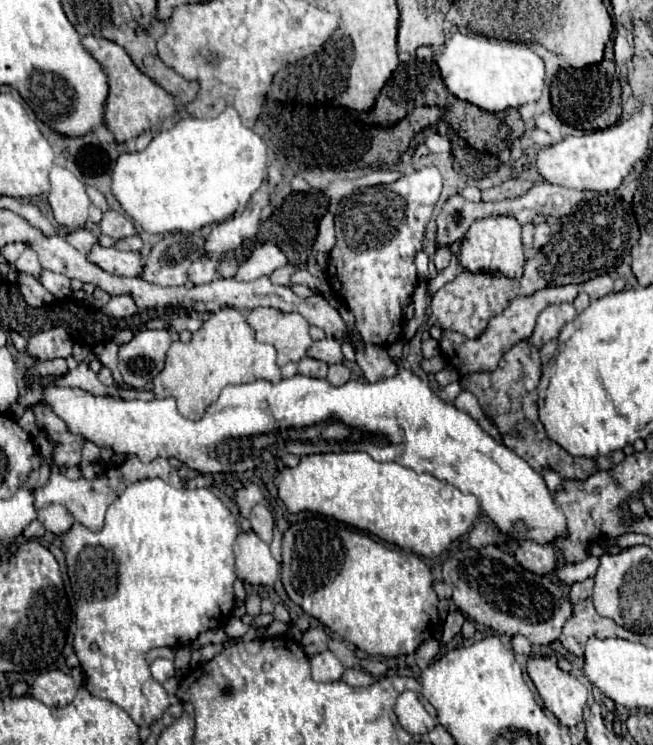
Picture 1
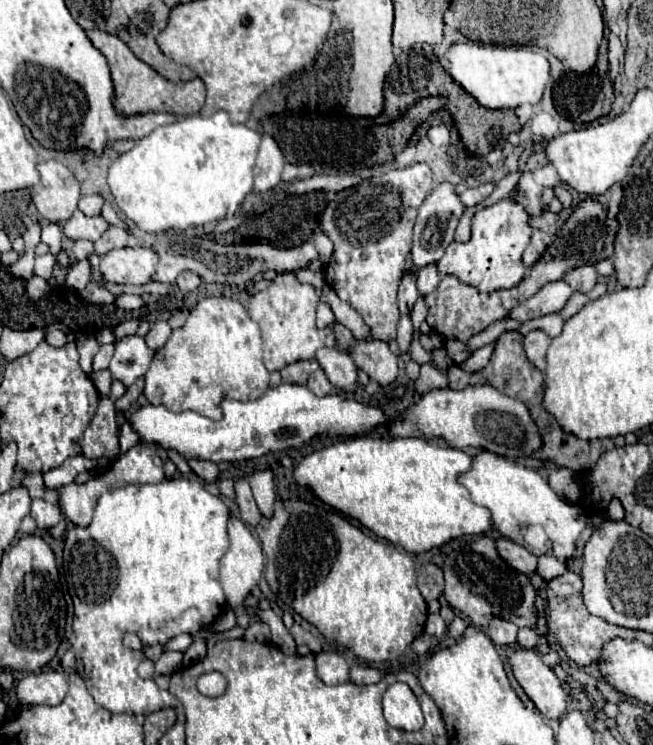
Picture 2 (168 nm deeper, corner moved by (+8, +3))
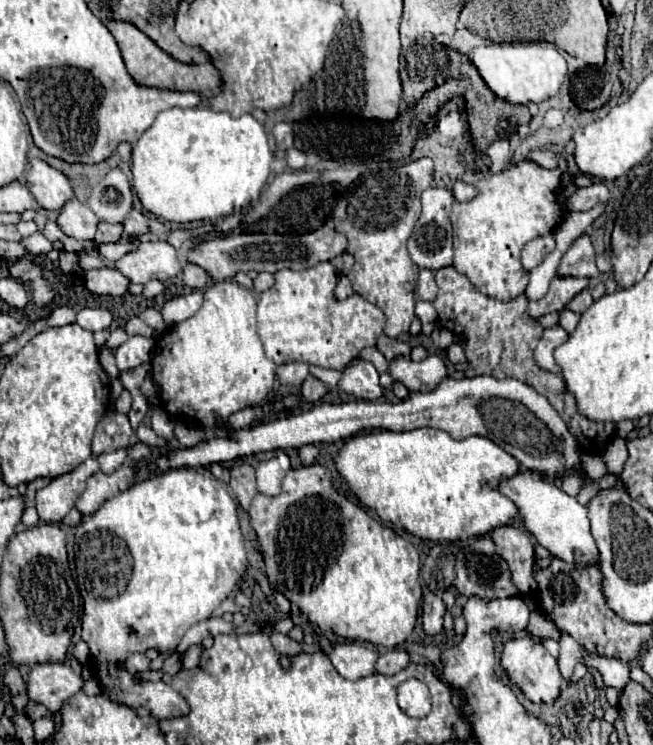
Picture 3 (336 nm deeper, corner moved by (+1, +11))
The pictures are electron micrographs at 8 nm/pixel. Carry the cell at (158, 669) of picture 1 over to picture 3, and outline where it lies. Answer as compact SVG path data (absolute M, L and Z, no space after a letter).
M134 653L128 661L126 661L126 667L128 671L132 673L142 673L142 671L148 671L150 669L150 659L142 653Z

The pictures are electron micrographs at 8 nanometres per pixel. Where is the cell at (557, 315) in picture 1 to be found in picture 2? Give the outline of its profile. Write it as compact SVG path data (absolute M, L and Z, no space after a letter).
M529 331L525 335L525 353L527 359L543 373L545 371L545 353L551 343L551 337L543 331Z

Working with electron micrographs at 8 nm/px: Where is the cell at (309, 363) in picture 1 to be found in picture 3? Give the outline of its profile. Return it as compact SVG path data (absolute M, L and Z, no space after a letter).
M296 361L296 363L286 363L286 365L280 365L276 367L276 375L280 379L282 385L286 387L300 387L304 383L304 379L308 377L308 371L310 365L304 363L304 361Z

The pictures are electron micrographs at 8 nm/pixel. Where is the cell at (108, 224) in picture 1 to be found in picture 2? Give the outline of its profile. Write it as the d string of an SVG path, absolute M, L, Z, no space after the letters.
M75 211L65 223L63 223L63 233L71 239L71 241L79 241L79 239L89 239L89 241L97 241L105 231L107 231L109 223L97 215L97 217L87 217L81 211Z

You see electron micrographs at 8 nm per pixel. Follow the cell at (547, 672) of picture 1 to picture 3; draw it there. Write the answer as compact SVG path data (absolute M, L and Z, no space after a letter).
M520 637L520 639L512 639L504 645L502 651L502 667L508 671L510 679L524 691L524 695L532 701L532 703L546 703L552 705L564 687L564 679L558 671L558 663L556 659L544 649L544 645L532 637Z

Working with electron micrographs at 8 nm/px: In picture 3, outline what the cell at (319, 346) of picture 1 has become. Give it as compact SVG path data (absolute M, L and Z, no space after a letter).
M360 357L352 359L350 365L342 371L338 387L350 395L356 395L358 399L368 401L374 401L382 395L382 387L378 383L378 371L370 361Z

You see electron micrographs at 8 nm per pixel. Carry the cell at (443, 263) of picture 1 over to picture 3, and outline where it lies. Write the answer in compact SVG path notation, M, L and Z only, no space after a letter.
M422 269L418 275L418 299L434 301L438 293L438 285L434 281L434 273L430 269Z

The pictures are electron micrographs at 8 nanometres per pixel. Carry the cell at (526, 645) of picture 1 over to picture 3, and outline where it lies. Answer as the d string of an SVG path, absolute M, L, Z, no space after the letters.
M534 611L530 615L530 623L526 627L526 631L536 637L536 639L546 639L546 637L552 637L552 639L558 639L560 637L560 631L558 627L540 611Z

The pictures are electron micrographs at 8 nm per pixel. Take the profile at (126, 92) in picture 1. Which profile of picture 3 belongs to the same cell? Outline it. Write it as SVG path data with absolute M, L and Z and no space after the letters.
M106 21L104 25L114 35L116 43L118 43L118 47L122 51L124 65L126 65L128 73L132 75L132 79L138 85L142 85L142 87L156 87L156 89L168 89L168 91L194 91L200 97L212 97L212 95L216 95L220 91L220 83L222 83L220 81L220 73L218 73L218 69L214 69L212 63L184 65L180 61L174 61L162 49L158 49L158 45L154 45L154 41L150 41L134 25L122 23L122 21Z

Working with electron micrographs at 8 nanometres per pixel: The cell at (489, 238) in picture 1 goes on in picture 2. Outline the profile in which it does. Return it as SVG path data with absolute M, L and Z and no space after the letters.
M517 193L479 209L471 219L471 239L467 243L451 243L445 249L443 259L437 263L439 273L455 275L465 285L471 285L479 291L491 293L501 289L511 289L523 279L521 255L529 245L533 227L529 225L529 213L517 199Z

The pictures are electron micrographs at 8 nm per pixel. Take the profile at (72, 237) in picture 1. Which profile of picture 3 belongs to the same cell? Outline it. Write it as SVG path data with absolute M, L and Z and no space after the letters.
M96 241L96 247L98 247L98 253L106 259L106 261L116 261L120 259L124 253L128 253L130 249L136 247L136 241L134 243L128 243L128 245L120 245L120 243L98 243Z

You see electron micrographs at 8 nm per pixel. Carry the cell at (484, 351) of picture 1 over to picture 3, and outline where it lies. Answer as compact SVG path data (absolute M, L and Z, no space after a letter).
M556 275L552 281L550 281L550 289L546 293L544 299L540 301L530 301L528 305L528 315L538 319L546 313L556 313L560 309L566 307L566 303L578 295L582 289L588 287L588 279L578 279L578 277L560 277Z

